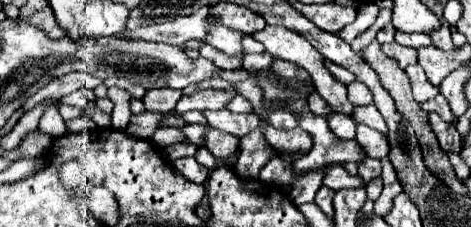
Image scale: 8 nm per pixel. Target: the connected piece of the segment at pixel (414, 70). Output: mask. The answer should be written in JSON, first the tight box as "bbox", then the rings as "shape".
{"bbox":[405,64,439,102],"shape":[[[413,64],[405,70],[409,74],[409,80],[411,80],[411,88],[413,88],[413,98],[417,102],[425,102],[433,96],[439,94],[439,88],[437,86],[431,86],[431,82],[427,80],[423,68],[419,64]]]}

